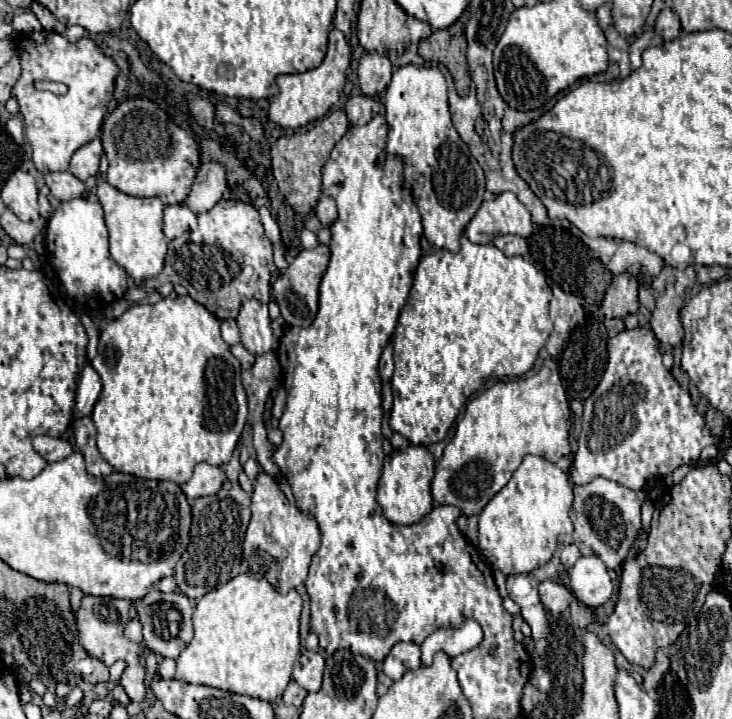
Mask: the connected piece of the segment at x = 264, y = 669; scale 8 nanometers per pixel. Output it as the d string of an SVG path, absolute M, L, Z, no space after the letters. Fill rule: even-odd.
M236 575L220 589L206 593L194 611L194 639L176 659L176 679L192 685L208 685L240 695L258 697L264 701L276 701L292 679L292 667L300 657L300 613L302 597L296 589L286 595L280 593L268 581L252 579L248 575Z

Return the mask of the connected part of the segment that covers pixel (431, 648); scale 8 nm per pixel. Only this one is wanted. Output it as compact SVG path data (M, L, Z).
M464 619L464 625L458 629L440 627L420 645L422 649L422 665L430 665L436 651L446 651L448 657L456 657L464 651L474 649L482 641L482 629L478 621Z

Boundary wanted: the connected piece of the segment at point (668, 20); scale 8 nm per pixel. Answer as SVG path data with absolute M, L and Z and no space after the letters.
M668 7L660 11L660 15L658 15L658 19L656 19L654 29L656 29L656 33L658 33L658 35L660 35L664 41L676 39L676 37L682 33L678 15L676 15L672 9L668 9Z

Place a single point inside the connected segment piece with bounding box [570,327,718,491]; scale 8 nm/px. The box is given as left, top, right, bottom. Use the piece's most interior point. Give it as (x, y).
(639, 424)

